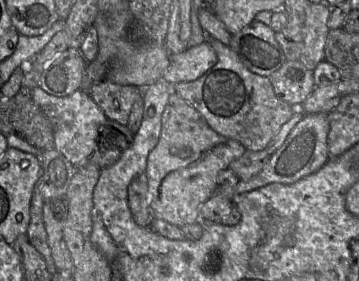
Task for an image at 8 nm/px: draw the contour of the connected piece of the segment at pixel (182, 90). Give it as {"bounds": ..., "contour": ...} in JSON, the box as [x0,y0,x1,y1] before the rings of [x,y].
{"bounds":[173,40,295,151],"contour":[[[207,40],[217,55],[217,63],[196,80],[175,84],[173,92],[194,107],[218,134],[239,141],[248,151],[266,149],[282,125],[291,119],[295,107],[279,99],[270,79],[250,71],[230,45]]]}

